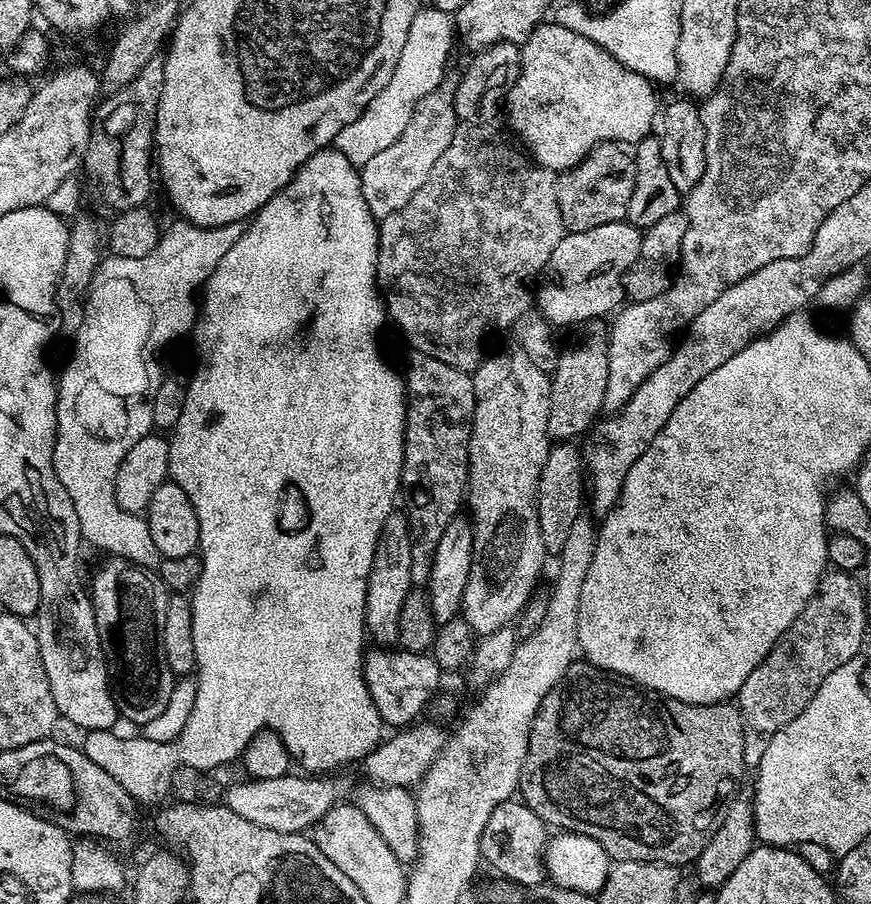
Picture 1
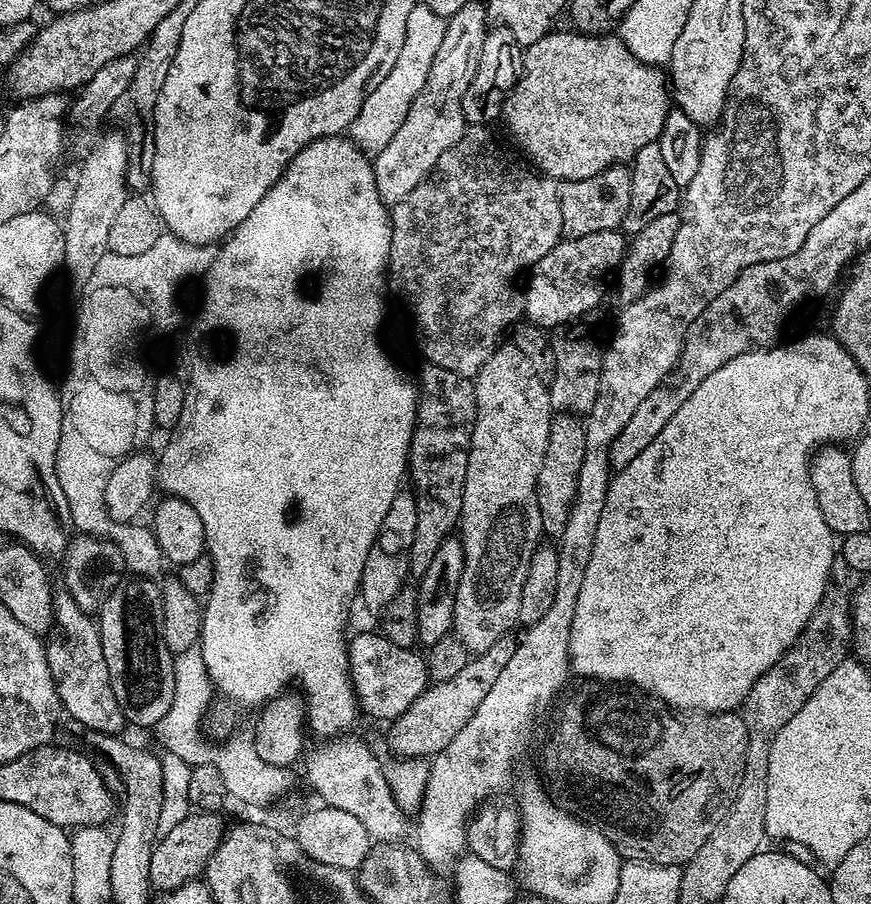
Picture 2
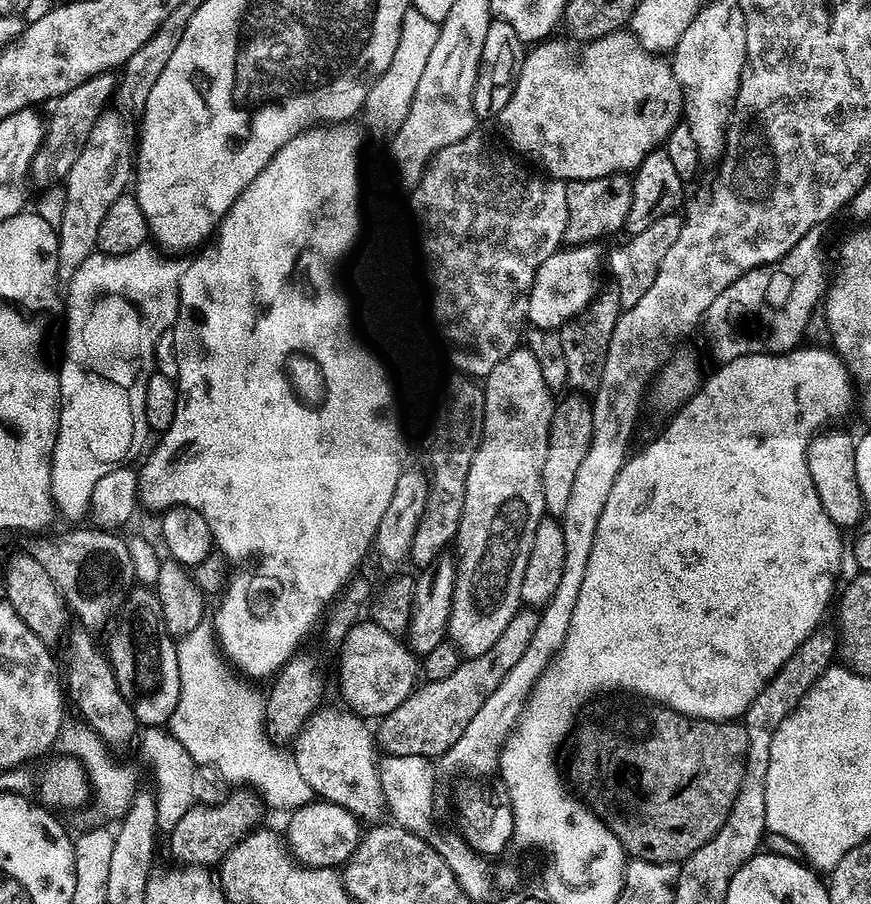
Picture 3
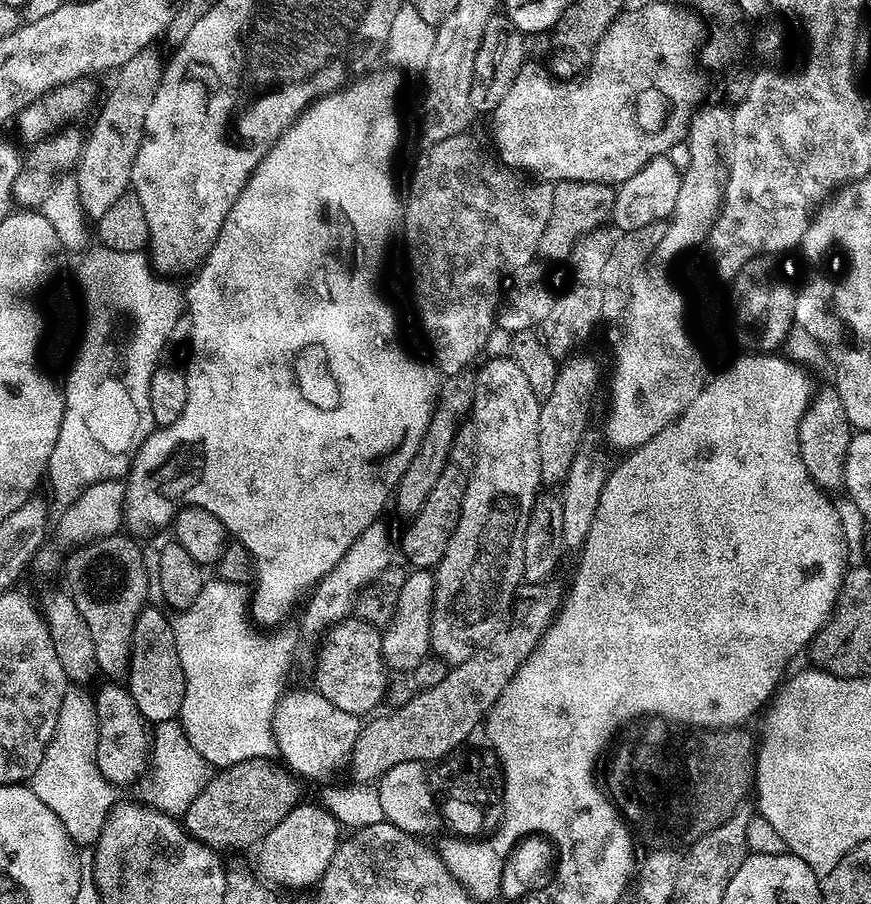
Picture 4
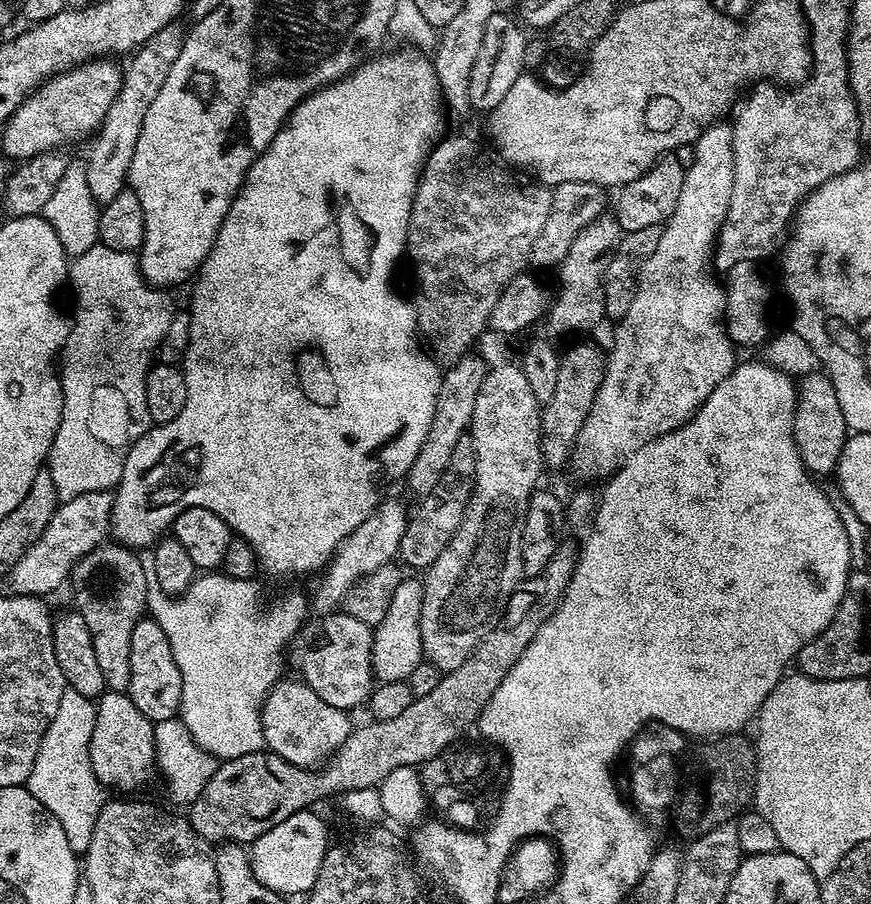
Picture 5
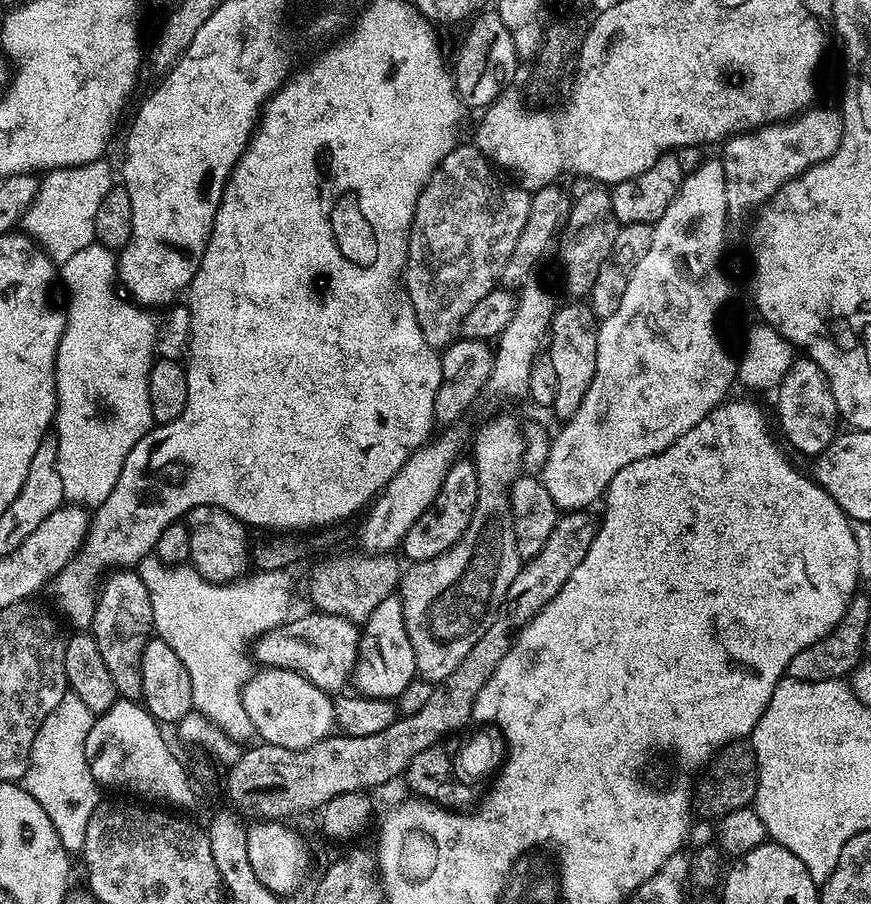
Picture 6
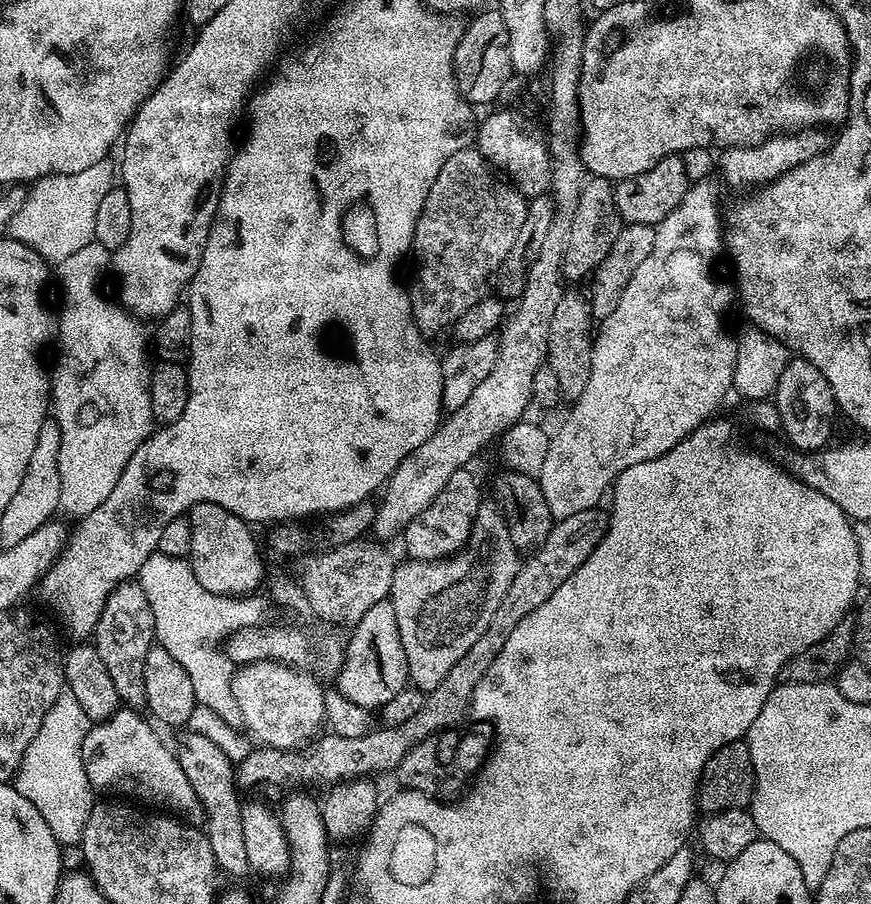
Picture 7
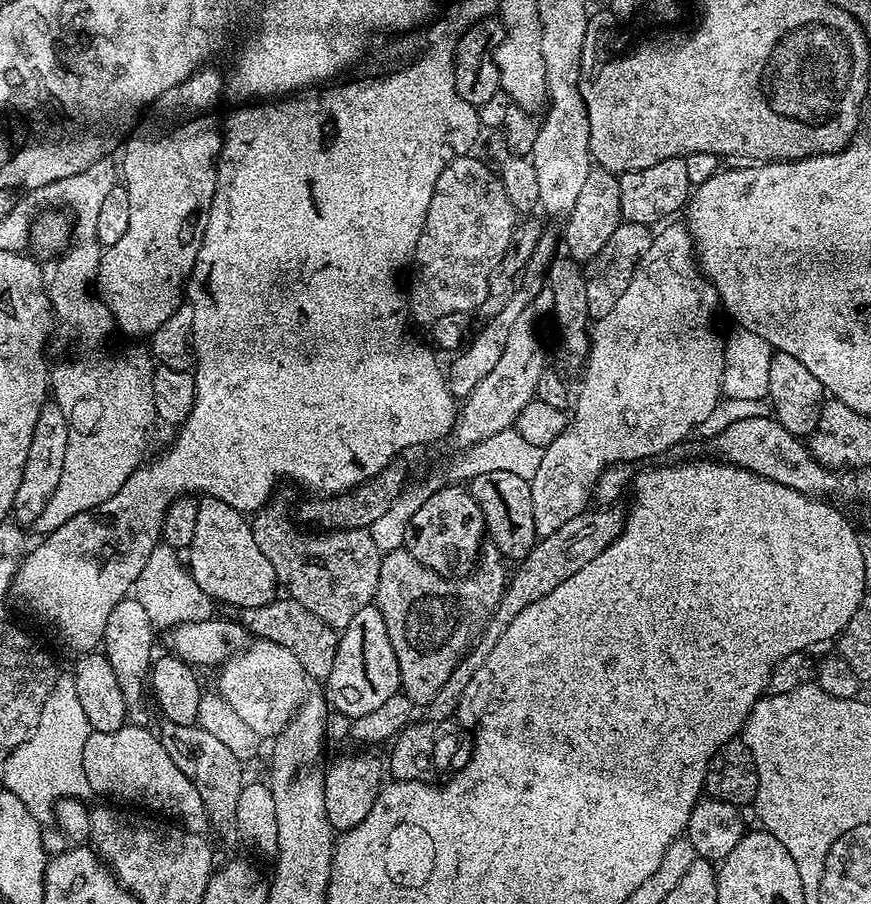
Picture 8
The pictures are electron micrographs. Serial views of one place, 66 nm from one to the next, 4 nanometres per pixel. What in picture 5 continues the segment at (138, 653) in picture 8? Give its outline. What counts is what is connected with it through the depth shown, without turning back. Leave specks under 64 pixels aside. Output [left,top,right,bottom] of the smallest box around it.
[70,542,148,691]

